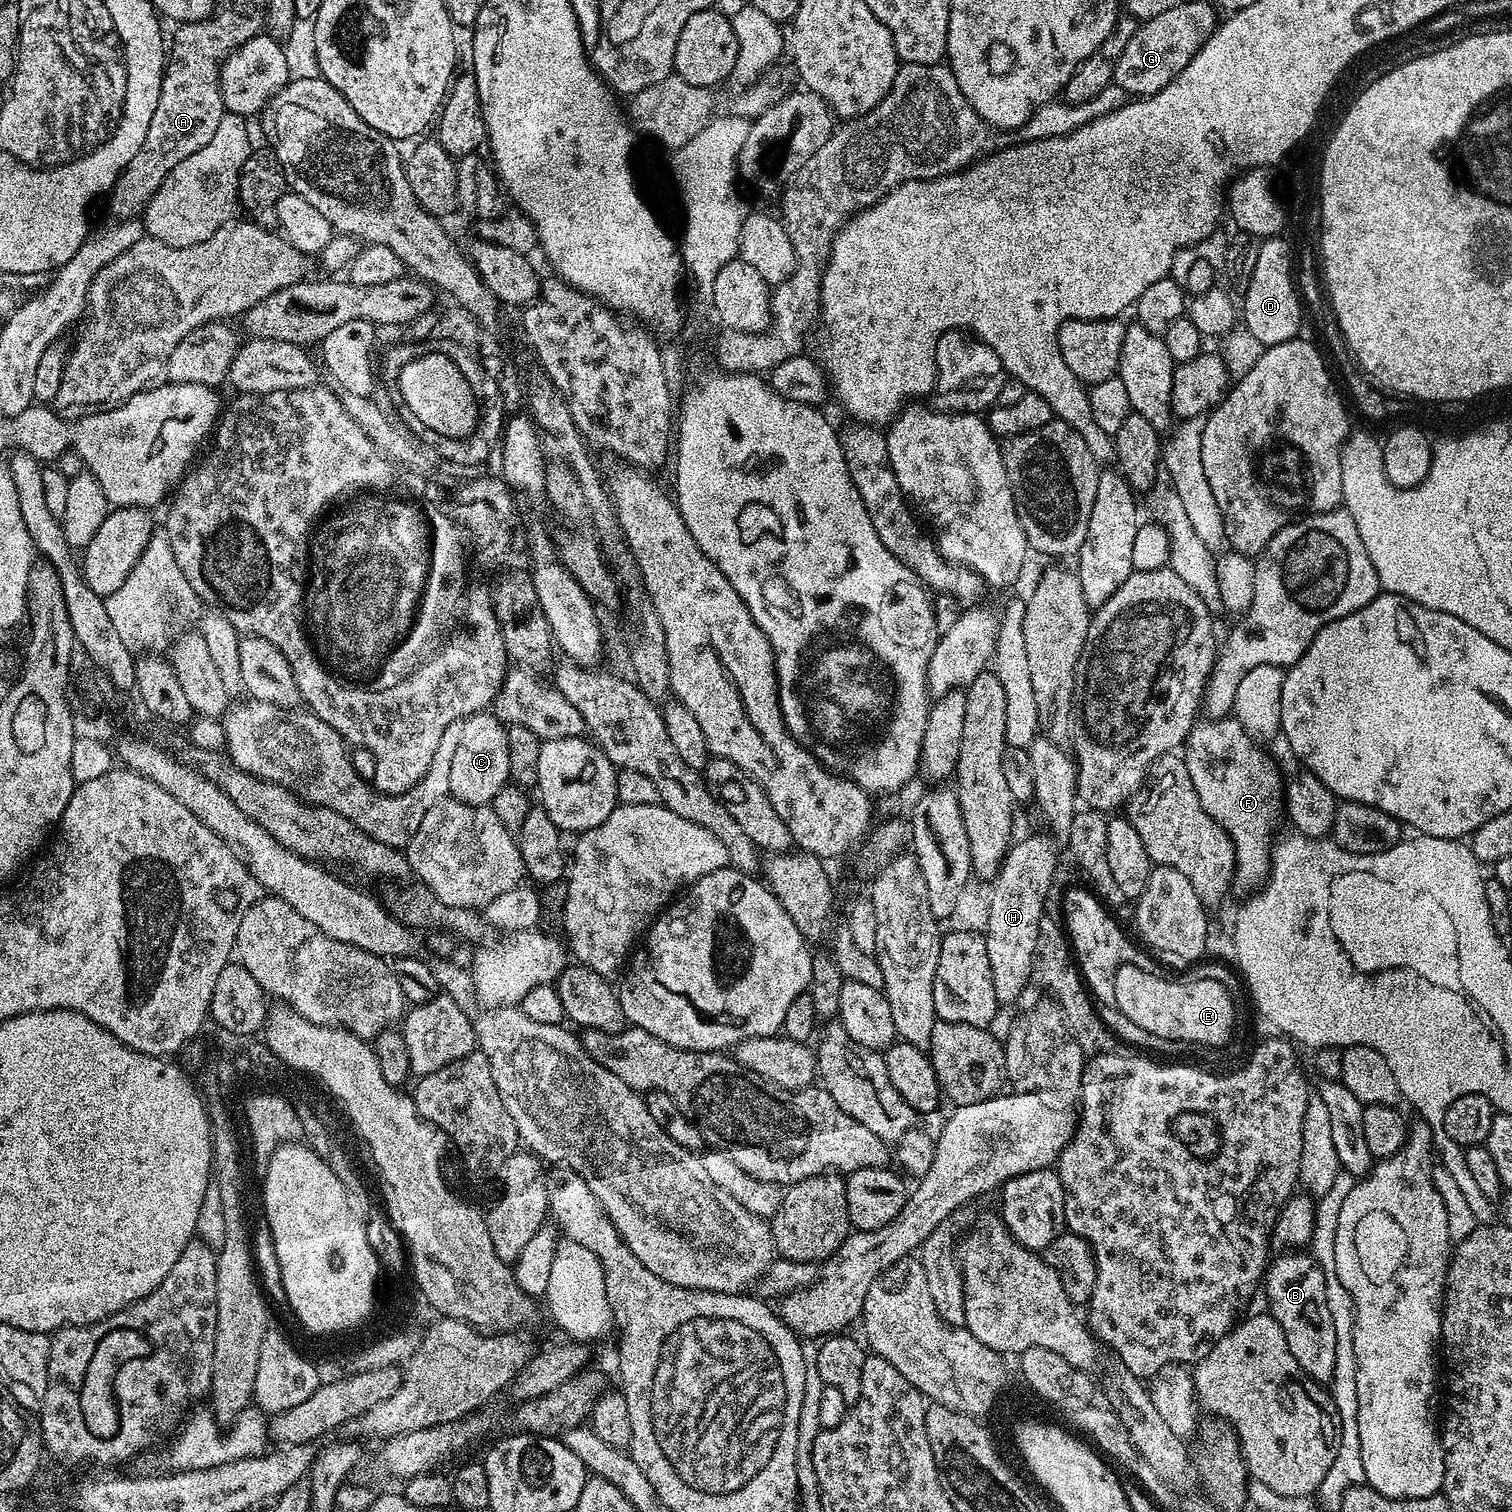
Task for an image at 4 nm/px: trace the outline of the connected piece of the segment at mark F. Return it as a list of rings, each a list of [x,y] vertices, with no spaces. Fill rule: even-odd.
[[[1235,718],[1214,720],[1205,719],[1193,724],[1187,740],[1182,745],[1182,755],[1186,762],[1186,770],[1190,770],[1190,778],[1194,782],[1194,790],[1198,790],[1198,802],[1202,802],[1202,810],[1226,830],[1232,840],[1236,862],[1232,869],[1232,888],[1235,891],[1251,894],[1263,885],[1272,868],[1272,846],[1274,835],[1272,827],[1276,819],[1282,816],[1282,780],[1280,772],[1275,768],[1273,757],[1259,748],[1257,741],[1249,736],[1246,729]]]

